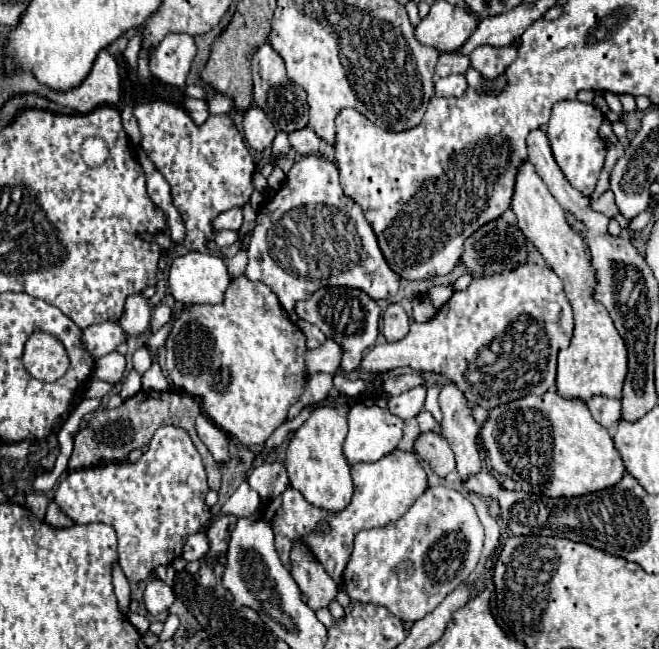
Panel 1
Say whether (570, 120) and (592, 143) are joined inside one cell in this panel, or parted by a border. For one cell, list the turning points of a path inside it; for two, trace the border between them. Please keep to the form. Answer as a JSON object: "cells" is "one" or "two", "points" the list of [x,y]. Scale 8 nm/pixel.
{"cells":"one","points":[[582,144]]}

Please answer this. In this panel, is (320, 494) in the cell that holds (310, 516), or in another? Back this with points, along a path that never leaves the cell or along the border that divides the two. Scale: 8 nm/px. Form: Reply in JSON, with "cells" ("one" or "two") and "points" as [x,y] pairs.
{"cells":"two","points":[[293,488],[303,495],[305,501],[319,509],[324,509],[328,512],[341,512],[344,509]]}

